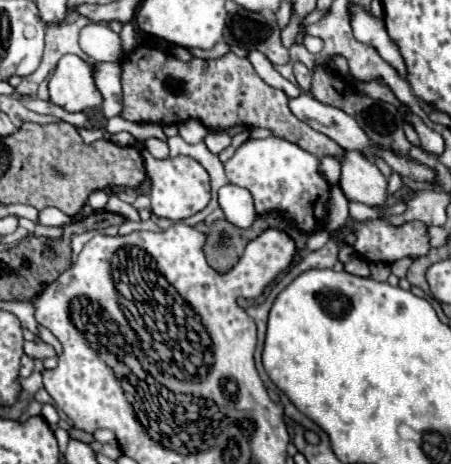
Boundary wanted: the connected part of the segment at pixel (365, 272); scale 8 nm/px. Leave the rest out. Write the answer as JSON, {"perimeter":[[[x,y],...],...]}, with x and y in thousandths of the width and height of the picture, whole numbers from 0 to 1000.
{"perimeter":[[[787,556],[787,560],[765,569],[765,586],[787,591],[787,595],[818,595],[818,569],[800,556]]]}

